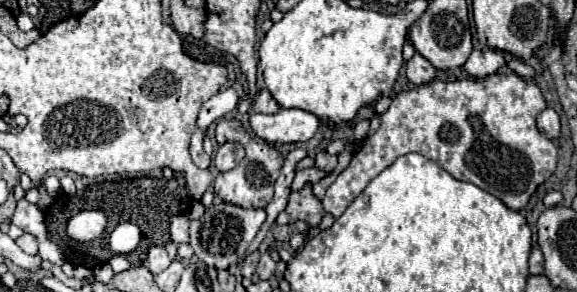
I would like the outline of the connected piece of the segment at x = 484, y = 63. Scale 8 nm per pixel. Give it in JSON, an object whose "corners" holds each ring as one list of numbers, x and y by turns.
{"corners":[[480,49,480,51,472,51,472,55,468,57,464,69,468,71,470,77,482,79,486,75,496,73,504,63,506,61,504,61,502,51,496,51,496,49]]}

